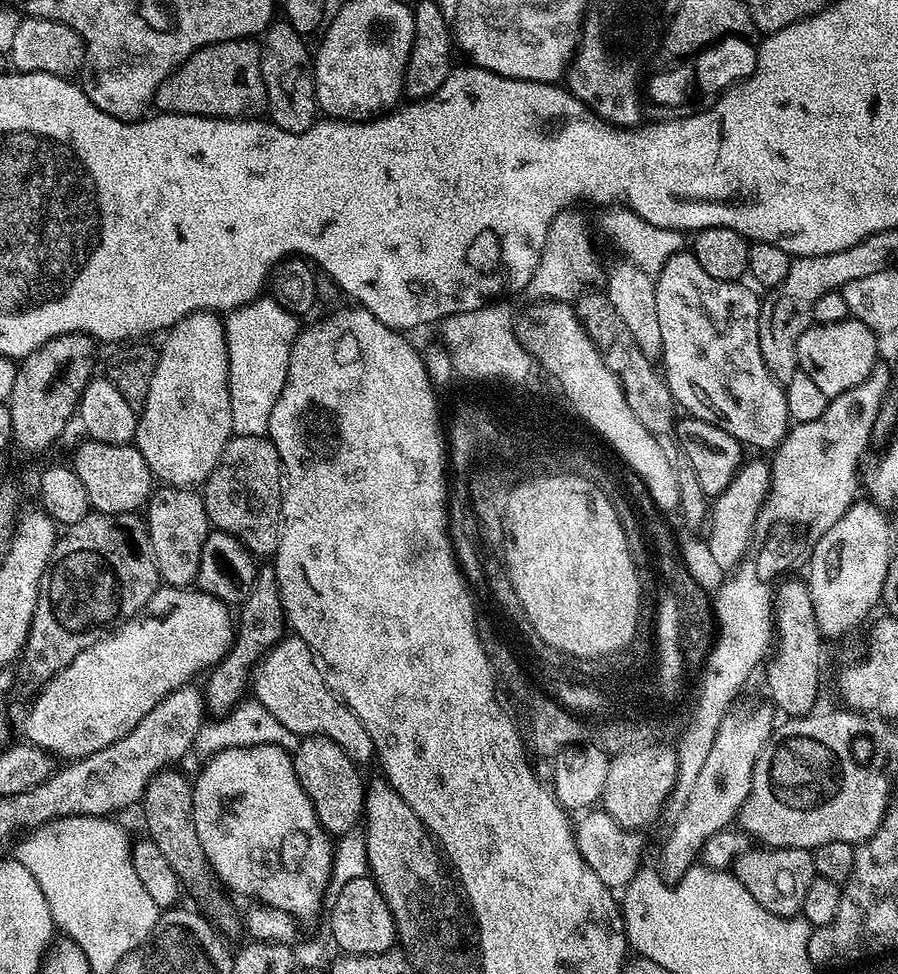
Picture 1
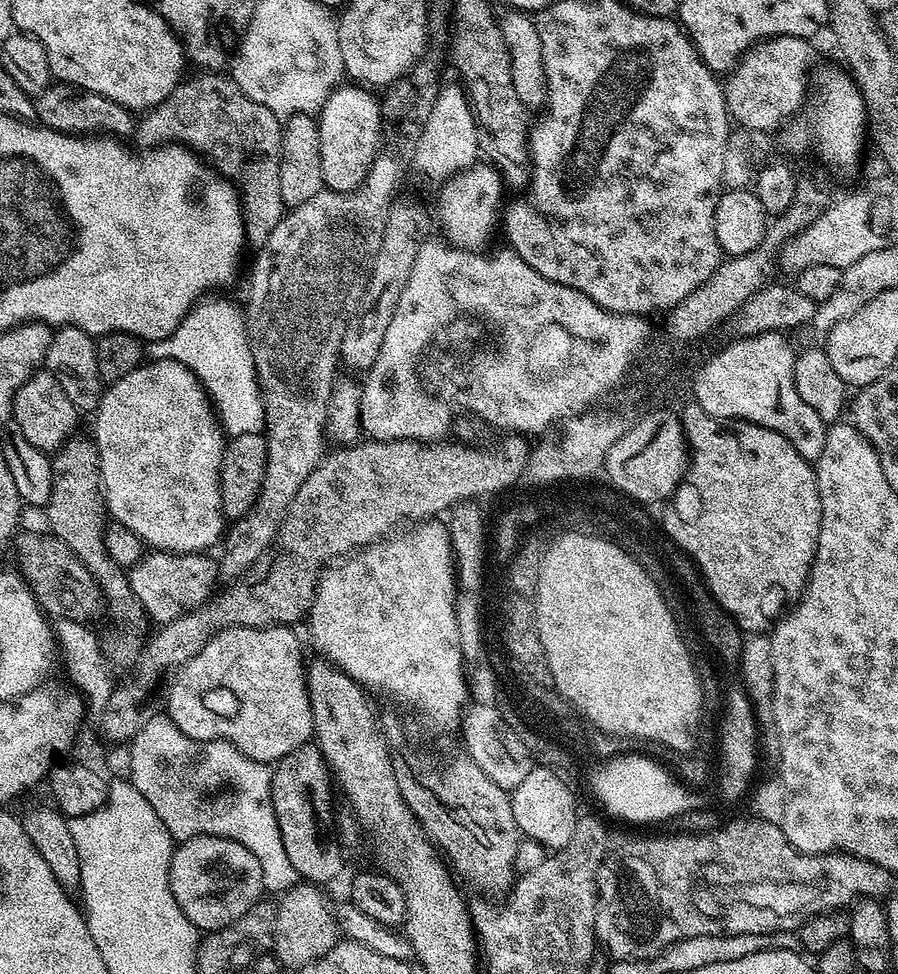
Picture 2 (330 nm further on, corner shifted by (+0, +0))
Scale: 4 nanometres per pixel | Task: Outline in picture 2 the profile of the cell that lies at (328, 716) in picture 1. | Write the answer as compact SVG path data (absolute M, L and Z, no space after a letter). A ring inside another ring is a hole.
M267 626L265 628L226 628L218 633L213 640L206 642L202 650L194 658L190 658L180 668L174 677L174 683L168 688L166 701L166 715L186 734L195 740L225 740L232 743L247 758L254 758L258 762L271 765L282 759L290 750L309 743L313 739L312 731L312 707L308 697L308 681L306 679L306 655L300 649L300 640L292 633L293 629L288 626Z

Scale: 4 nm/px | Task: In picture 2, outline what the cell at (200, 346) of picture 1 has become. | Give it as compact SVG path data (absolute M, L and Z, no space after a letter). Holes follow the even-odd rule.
M152 360L141 363L140 367L126 374L126 378L105 387L104 394L100 397L100 404L94 413L94 419L96 419L94 439L100 459L100 486L104 493L107 515L115 523L126 526L126 530L134 530L134 534L138 534L138 538L144 541L149 549L161 552L203 553L211 544L221 543L222 533L226 528L226 517L220 508L220 463L224 457L226 433L220 426L220 417L216 409L208 399L208 391L187 366L177 360Z

